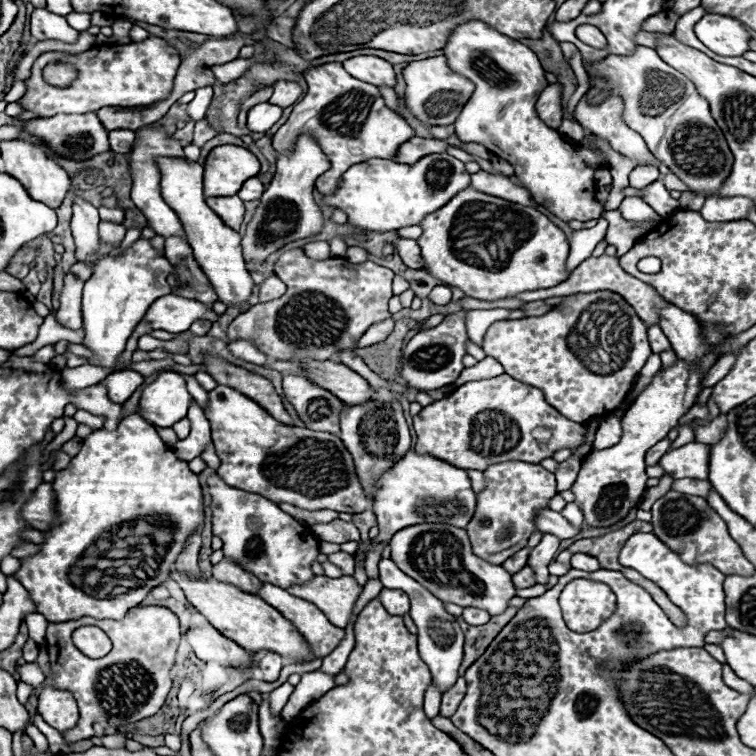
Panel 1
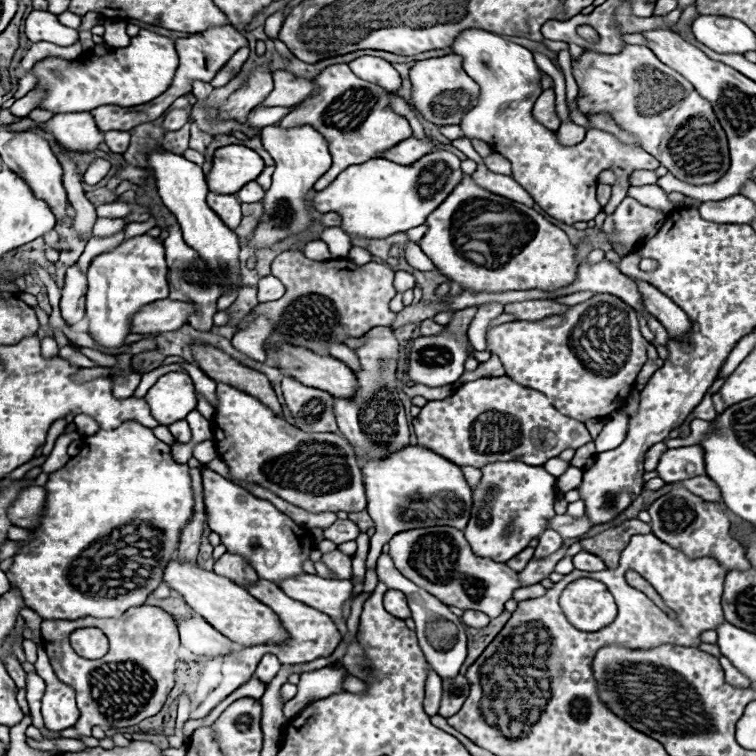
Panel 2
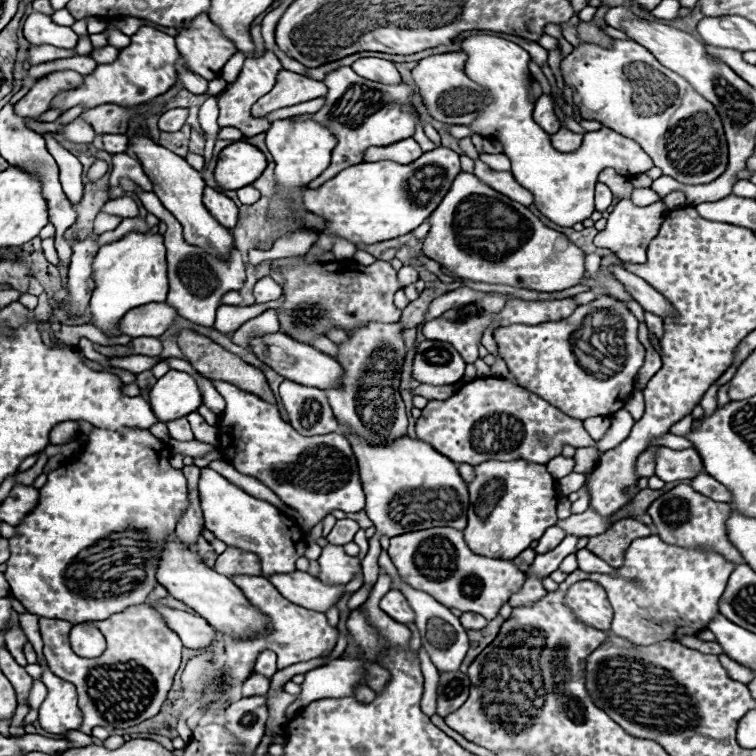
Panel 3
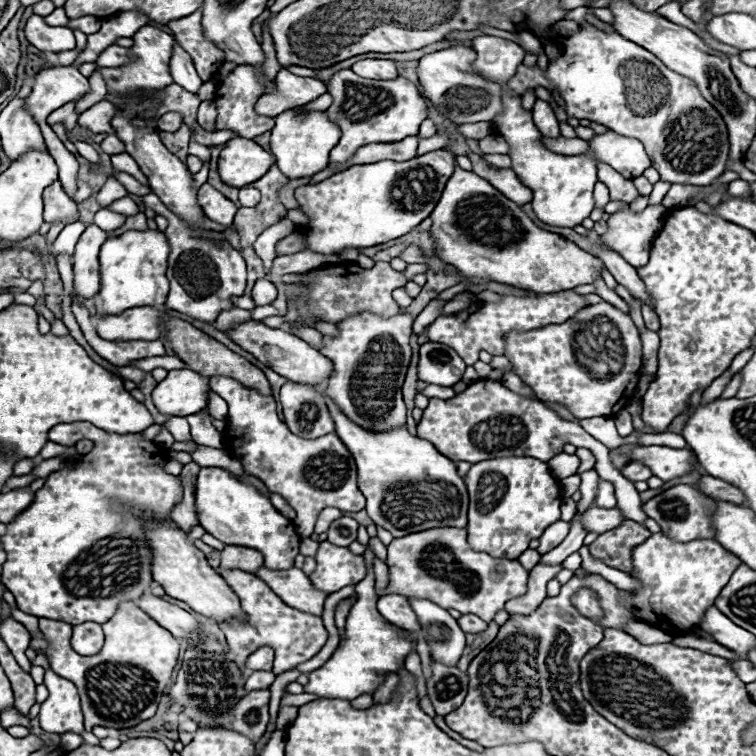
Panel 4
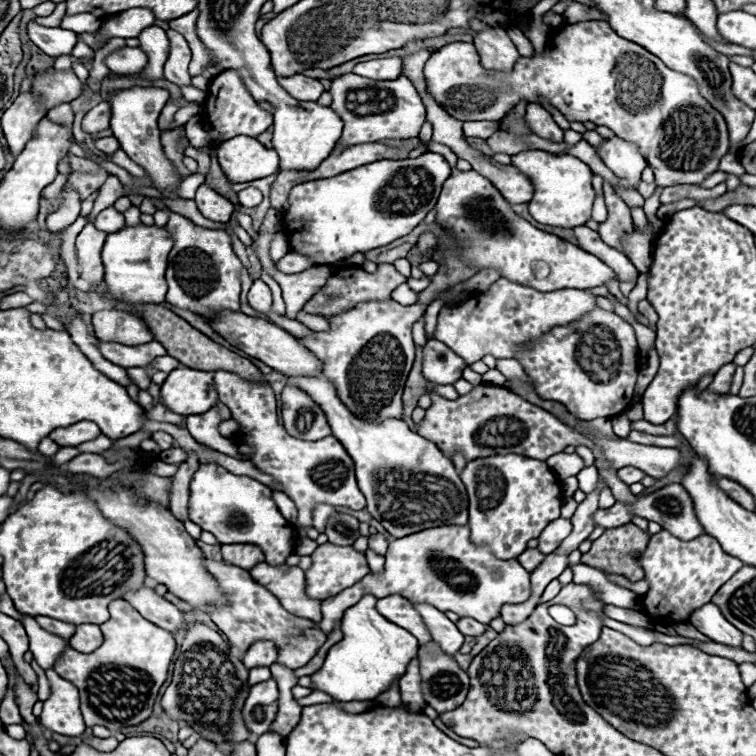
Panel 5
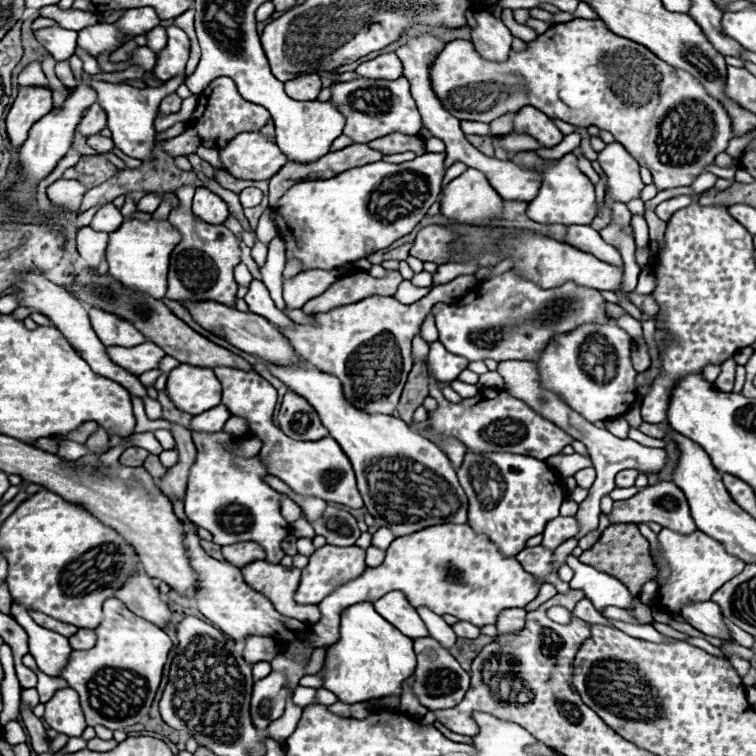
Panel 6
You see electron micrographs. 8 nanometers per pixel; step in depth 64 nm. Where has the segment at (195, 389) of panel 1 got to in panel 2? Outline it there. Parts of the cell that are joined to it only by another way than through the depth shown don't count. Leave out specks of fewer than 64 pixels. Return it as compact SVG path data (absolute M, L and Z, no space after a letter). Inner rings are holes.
M198 392L197 394L197 406L196 409L209 421L213 420L214 408L210 403Z

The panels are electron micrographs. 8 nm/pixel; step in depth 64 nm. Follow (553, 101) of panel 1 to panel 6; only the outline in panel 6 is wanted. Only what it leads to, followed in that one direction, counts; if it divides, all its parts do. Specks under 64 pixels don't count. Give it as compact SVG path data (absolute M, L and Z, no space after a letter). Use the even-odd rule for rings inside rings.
M524 106L518 112L518 116L514 118L512 132L530 134L538 142L542 142L544 146L550 146L550 148L556 146L556 144L560 144L562 138L564 138L564 134L554 126L554 122L544 112L540 112L534 106Z

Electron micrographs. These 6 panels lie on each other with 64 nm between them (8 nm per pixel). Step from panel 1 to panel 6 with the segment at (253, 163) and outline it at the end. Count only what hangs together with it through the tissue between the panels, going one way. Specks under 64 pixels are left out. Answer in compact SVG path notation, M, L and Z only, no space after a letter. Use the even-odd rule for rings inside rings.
M242 132L220 150L220 162L234 178L268 180L286 164L286 156L260 132Z

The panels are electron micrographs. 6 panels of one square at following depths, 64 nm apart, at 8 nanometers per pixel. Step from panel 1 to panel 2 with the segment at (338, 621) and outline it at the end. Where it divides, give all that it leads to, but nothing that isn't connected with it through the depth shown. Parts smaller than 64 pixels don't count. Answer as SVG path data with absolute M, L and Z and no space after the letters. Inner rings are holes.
M302 574L280 582L280 588L290 598L328 614L332 622L338 626L343 639L349 639L346 623L342 618L342 606L354 590L350 580L330 580L320 578L316 574Z

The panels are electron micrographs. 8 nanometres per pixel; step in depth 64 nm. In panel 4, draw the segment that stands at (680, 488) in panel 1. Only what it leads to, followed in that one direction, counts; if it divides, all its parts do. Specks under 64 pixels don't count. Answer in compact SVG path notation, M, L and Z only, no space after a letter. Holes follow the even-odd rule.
M704 474L698 482L698 488L716 498L716 500L724 500L724 502L734 502L734 504L744 504L744 496L740 494L740 490L736 490L736 486L730 486L728 482L722 482L718 478L712 478L708 474Z

